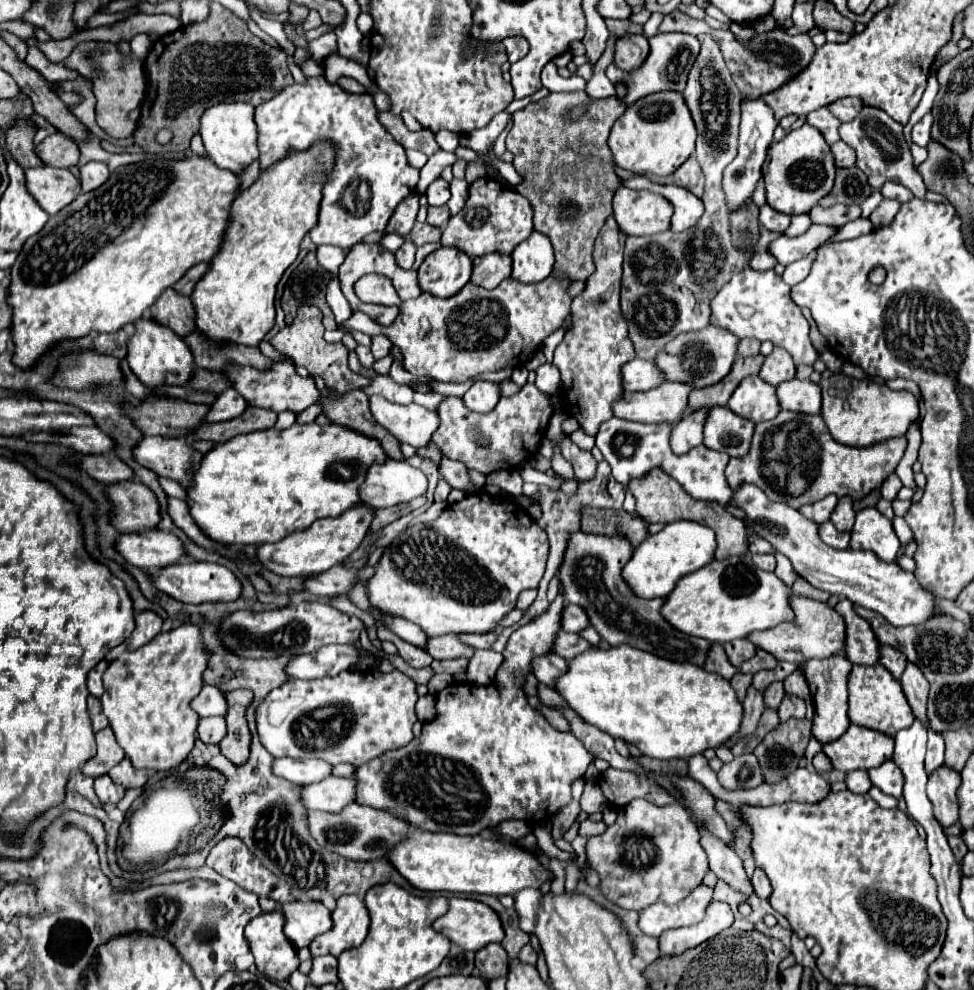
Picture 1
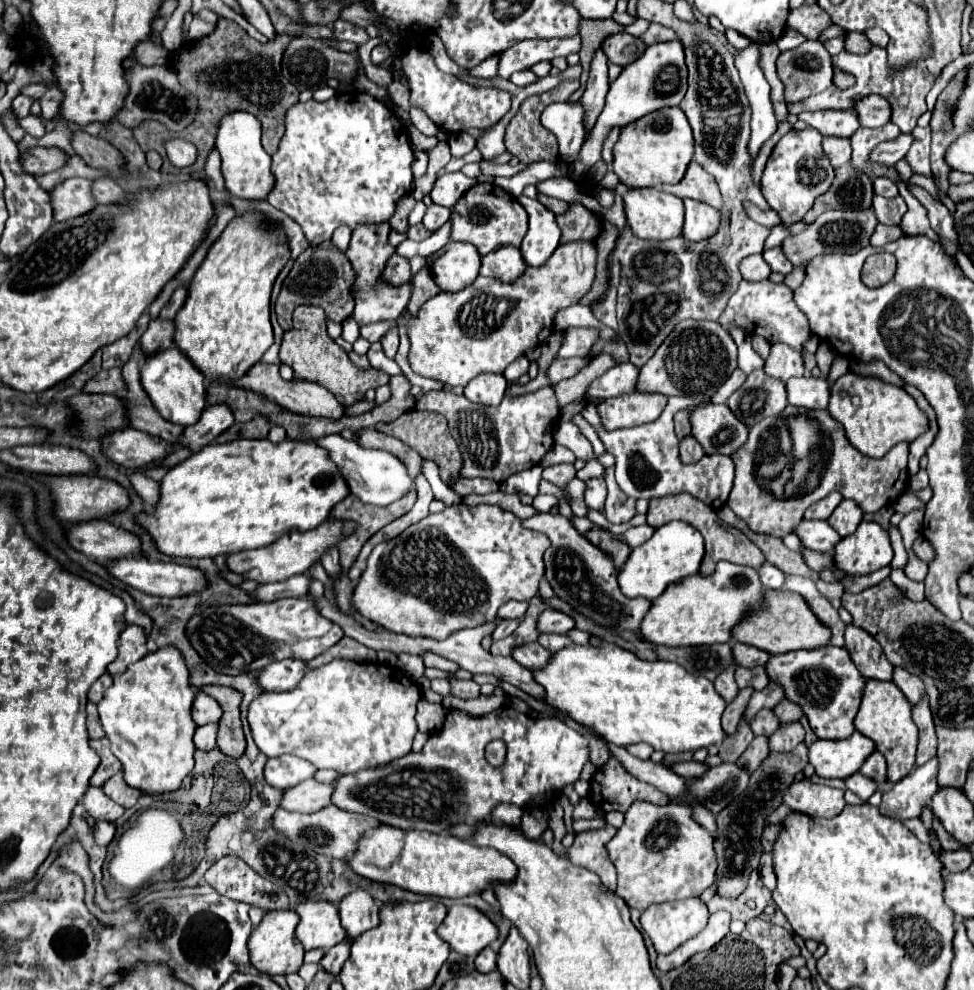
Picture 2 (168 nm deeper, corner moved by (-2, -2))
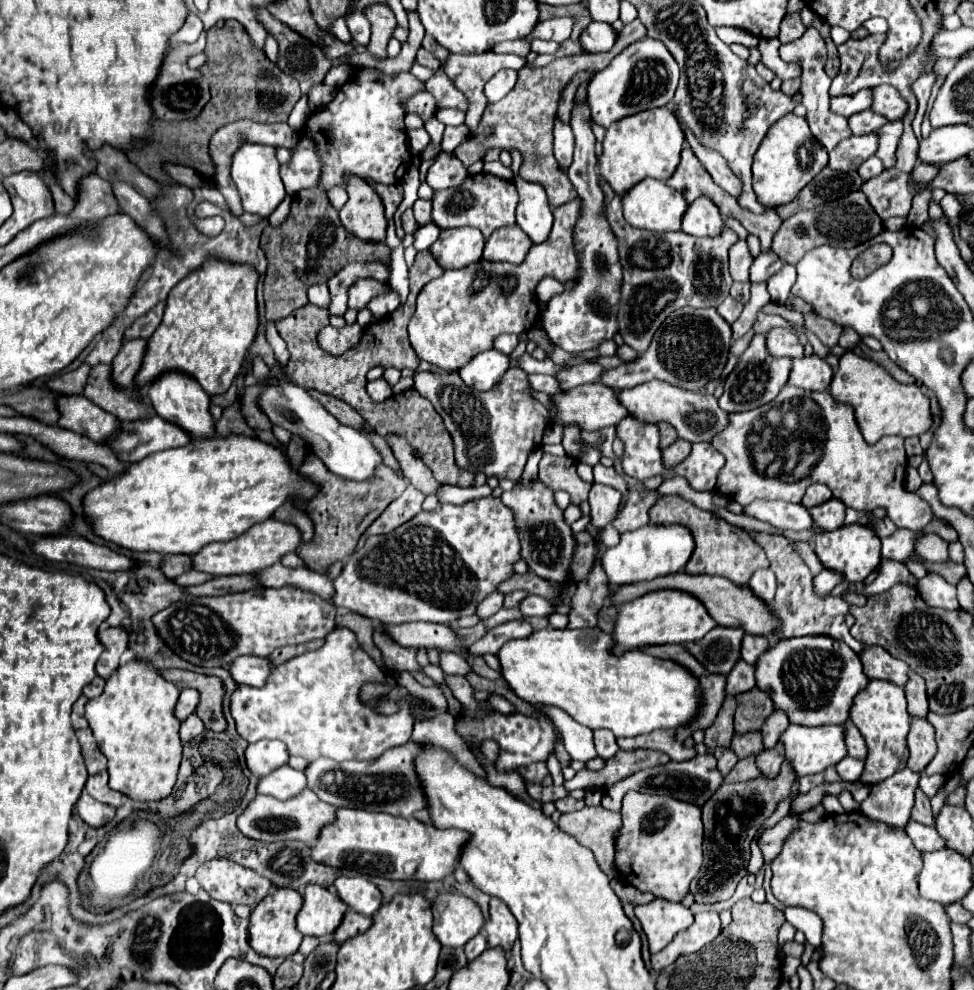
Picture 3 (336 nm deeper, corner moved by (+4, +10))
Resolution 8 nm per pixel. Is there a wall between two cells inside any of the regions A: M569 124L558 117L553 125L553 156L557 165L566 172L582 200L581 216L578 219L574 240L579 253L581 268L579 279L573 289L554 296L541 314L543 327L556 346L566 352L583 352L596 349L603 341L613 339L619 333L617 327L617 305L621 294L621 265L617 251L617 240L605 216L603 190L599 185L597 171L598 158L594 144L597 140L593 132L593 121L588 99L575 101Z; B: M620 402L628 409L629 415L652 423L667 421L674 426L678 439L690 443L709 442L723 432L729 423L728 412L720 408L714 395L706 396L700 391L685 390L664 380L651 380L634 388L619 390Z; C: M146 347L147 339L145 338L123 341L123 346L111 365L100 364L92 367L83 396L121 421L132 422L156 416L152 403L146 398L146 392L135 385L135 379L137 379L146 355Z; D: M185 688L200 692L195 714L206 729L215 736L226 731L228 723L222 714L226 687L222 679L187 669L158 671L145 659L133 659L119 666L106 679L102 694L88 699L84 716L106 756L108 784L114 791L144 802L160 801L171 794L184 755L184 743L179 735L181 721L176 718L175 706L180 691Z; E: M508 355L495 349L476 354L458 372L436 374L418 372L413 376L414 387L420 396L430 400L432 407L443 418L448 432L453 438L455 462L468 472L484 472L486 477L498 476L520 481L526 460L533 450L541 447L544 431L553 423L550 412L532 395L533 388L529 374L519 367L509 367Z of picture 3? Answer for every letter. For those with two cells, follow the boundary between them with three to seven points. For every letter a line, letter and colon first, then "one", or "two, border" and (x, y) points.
A: two, border (569, 123), (573, 134), (574, 147), (572, 150), (572, 161), (565, 171)
B: one
C: two, border (111, 364), (111, 377), (117, 384), (125, 388), (129, 385), (134, 385)
D: two, border (160, 671), (159, 673), (162, 676), (171, 681), (180, 690)
E: two, border (509, 367), (495, 384), (483, 391), (467, 385), (457, 372)

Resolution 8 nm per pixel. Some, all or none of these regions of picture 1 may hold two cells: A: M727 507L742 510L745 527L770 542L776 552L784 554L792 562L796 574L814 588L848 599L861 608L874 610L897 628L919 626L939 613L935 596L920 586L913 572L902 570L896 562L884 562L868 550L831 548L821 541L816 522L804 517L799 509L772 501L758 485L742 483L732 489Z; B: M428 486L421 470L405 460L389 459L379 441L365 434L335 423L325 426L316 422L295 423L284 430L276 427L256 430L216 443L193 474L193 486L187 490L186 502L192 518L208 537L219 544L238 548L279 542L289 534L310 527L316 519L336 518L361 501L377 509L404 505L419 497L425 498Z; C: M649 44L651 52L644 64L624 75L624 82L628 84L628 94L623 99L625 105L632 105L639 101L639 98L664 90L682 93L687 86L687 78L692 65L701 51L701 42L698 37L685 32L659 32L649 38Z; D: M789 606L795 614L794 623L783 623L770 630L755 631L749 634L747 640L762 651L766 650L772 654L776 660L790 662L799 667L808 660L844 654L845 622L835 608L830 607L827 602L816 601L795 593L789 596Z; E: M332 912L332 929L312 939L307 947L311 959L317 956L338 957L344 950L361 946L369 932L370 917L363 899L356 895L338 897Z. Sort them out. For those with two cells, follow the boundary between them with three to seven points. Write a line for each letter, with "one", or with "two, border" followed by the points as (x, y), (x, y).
A: one
B: two, border (389, 459), (374, 464), (367, 470), (358, 488), (361, 500)
C: one
D: one
E: one

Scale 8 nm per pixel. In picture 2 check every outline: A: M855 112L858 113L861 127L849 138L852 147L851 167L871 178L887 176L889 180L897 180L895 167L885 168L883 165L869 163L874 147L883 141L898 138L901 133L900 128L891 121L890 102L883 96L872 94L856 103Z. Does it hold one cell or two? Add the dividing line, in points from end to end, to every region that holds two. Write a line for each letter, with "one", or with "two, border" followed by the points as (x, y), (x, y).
A: two, border (890, 120), (879, 127), (861, 127)

